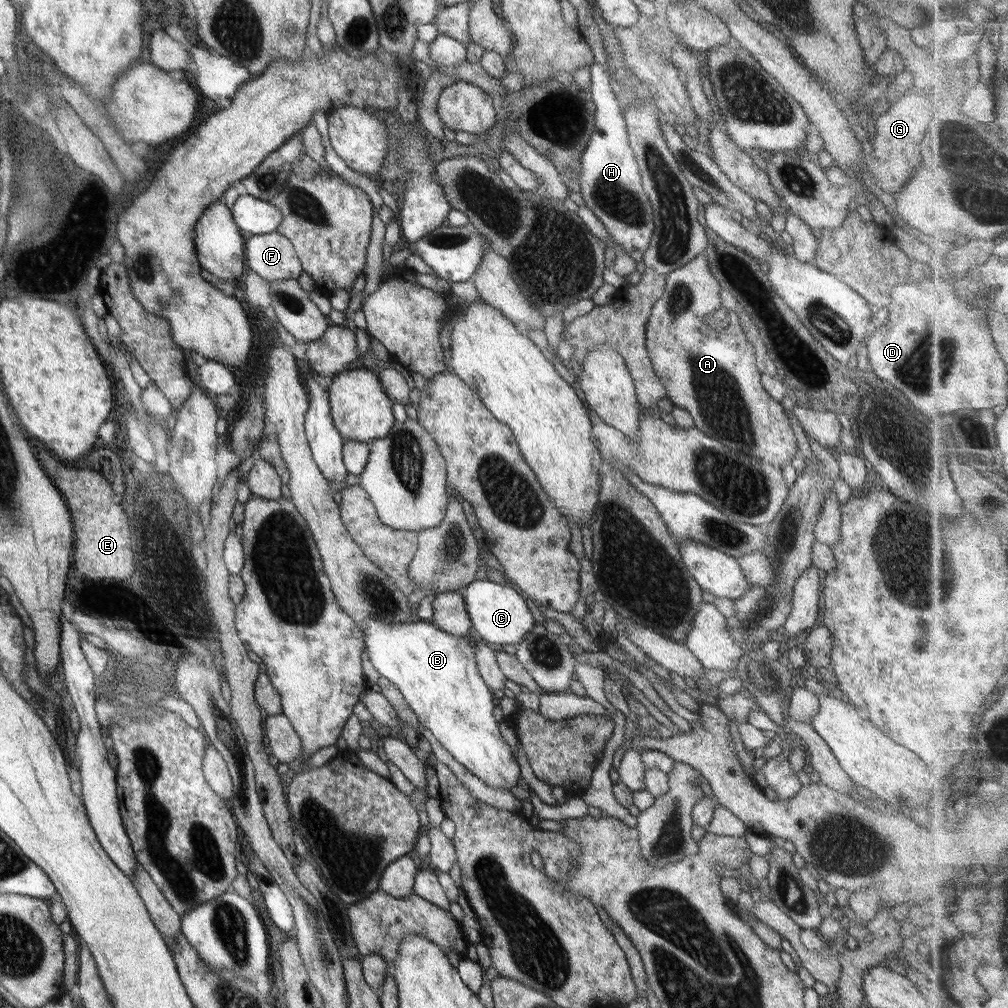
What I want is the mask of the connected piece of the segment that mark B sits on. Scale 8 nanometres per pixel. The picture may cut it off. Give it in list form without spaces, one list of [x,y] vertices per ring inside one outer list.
[[[369,617],[361,631],[373,668],[399,690],[418,722],[461,766],[497,790],[521,784],[517,761],[492,716],[493,695],[475,664],[477,642],[445,634],[431,622],[415,618],[409,623],[389,625]]]

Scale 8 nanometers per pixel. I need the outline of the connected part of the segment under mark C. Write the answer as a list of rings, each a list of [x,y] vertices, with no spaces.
[[[475,580],[462,587],[459,593],[463,596],[463,604],[473,630],[485,642],[515,646],[537,624],[523,597],[511,587],[489,582],[489,580]]]

